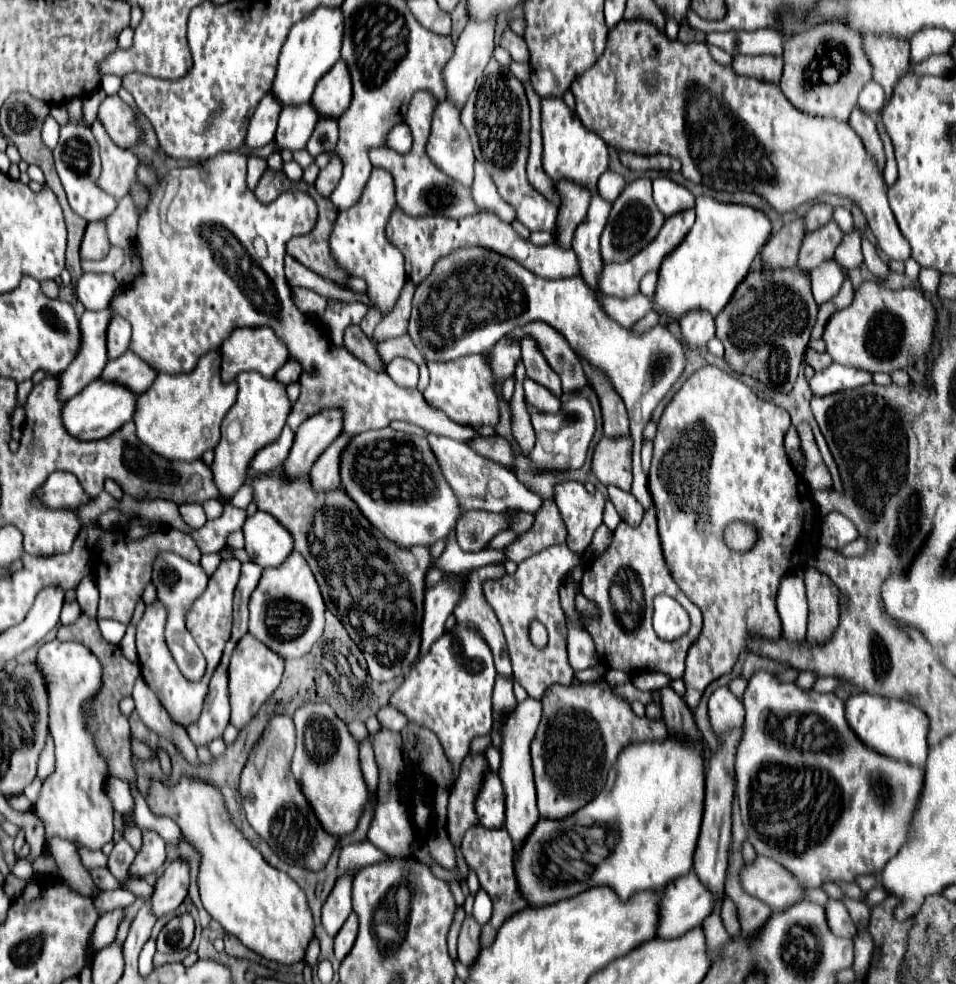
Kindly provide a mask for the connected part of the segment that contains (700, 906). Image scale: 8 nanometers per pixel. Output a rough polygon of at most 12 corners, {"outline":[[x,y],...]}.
{"outline":[[694,872],[664,890],[658,936],[702,926],[714,906]]}

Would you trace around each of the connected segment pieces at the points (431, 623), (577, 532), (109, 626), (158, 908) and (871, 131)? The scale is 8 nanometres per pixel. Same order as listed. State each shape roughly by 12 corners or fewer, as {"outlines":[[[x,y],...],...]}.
{"outlines":[[[458,578],[426,590],[422,654],[444,634],[462,596]],[[580,482],[558,484],[554,498],[568,548],[586,550],[602,524],[606,498]],[[98,620],[102,636],[120,644],[126,626],[116,620]],[[176,858],[158,878],[152,912],[160,918],[188,896],[190,866]],[[854,108],[848,124],[860,136],[868,156],[884,170],[882,140],[874,120]]]}

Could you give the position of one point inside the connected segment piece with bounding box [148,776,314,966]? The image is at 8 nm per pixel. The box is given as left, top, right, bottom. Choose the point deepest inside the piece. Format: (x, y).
(264, 908)

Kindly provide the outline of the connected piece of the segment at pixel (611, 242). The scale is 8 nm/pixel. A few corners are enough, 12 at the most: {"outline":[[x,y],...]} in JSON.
{"outline":[[648,178],[612,204],[602,260],[620,262],[652,242],[664,214]]}

